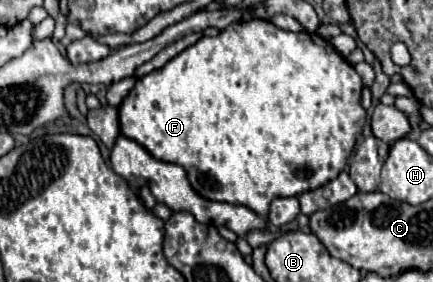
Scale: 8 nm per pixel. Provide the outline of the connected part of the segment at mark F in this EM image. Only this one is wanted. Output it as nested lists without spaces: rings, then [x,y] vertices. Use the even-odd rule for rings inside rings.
[[[252,19],[250,23],[232,23],[220,35],[216,37],[202,37],[188,49],[184,49],[180,55],[170,59],[162,69],[156,69],[140,79],[136,79],[134,89],[128,93],[128,97],[122,101],[118,107],[118,119],[120,119],[120,133],[138,145],[142,145],[152,157],[158,161],[166,163],[176,163],[184,167],[188,181],[192,189],[210,201],[222,201],[222,203],[232,203],[232,205],[244,205],[258,213],[260,217],[268,215],[270,201],[276,197],[294,197],[302,195],[306,191],[318,189],[320,185],[336,179],[342,169],[348,163],[348,157],[356,145],[358,135],[362,133],[364,121],[366,121],[366,111],[360,105],[360,91],[362,91],[362,79],[354,71],[354,67],[318,33],[290,33],[274,27],[272,23],[264,19]]]

